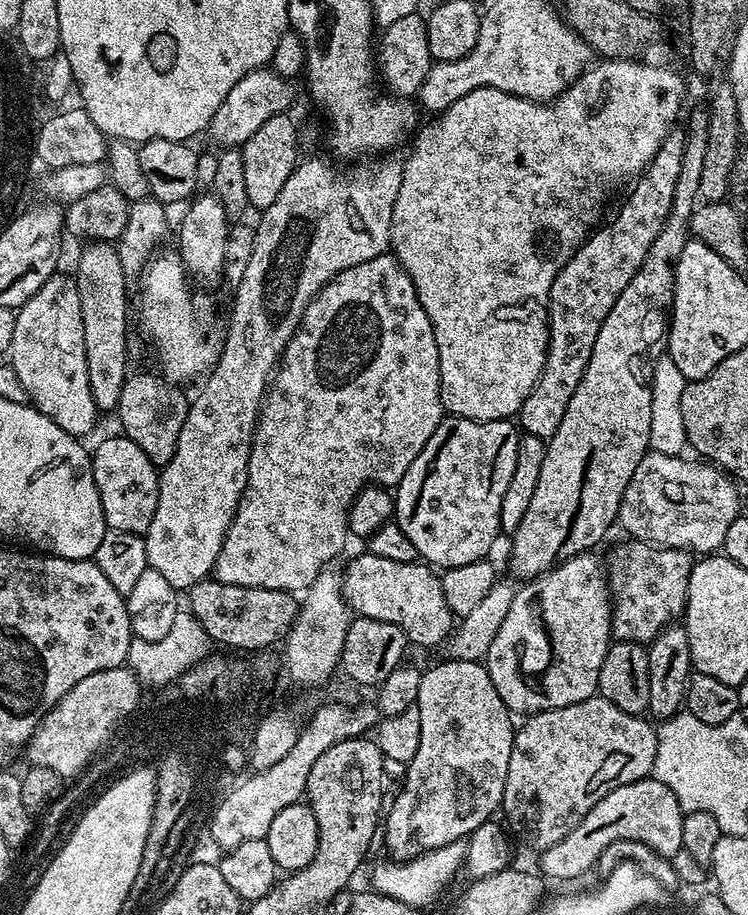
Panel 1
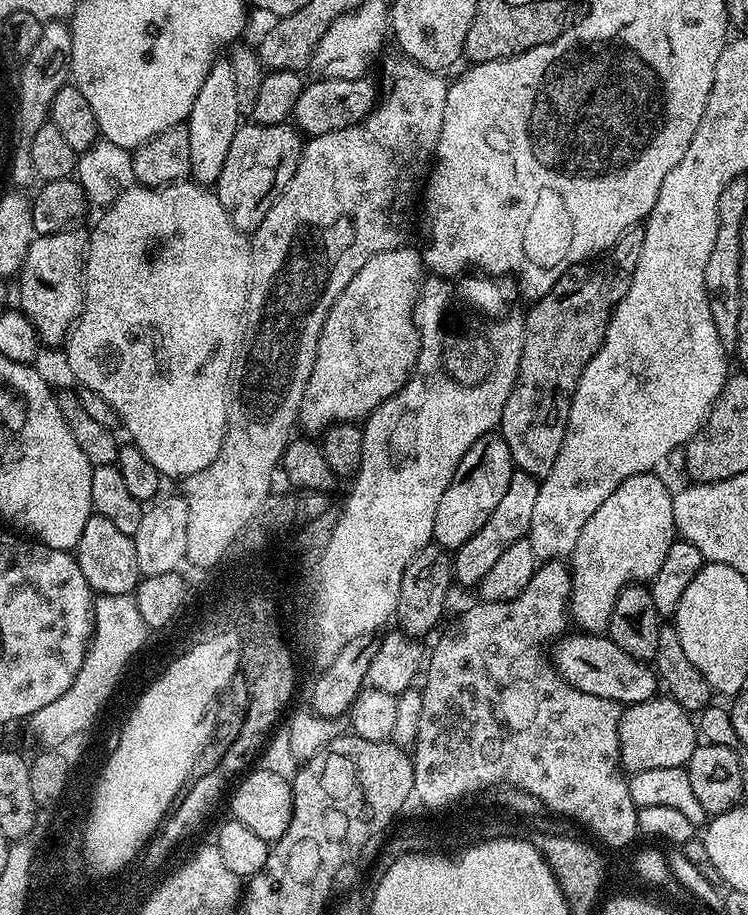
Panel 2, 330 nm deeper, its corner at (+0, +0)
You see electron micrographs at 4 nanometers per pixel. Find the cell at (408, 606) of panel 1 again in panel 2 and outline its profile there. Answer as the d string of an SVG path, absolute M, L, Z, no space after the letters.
M600 634L572 635L567 635L559 643L560 649L554 652L556 669L560 671L560 676L566 683L582 690L583 693L614 701L621 706L642 704L655 699L660 683L649 665L626 654L611 637Z

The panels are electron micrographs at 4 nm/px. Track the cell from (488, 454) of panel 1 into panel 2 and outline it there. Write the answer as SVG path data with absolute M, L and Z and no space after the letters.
M499 434L479 436L466 450L462 462L458 462L454 478L442 494L442 502L438 506L436 525L432 531L432 539L435 543L448 550L455 550L461 544L465 544L471 536L490 518L494 506L506 494L506 486L510 486L510 478L514 471L510 446L506 446L504 437Z

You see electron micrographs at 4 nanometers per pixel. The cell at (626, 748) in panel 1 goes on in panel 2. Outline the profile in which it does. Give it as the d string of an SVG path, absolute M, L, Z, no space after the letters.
M655 698L642 704L630 704L620 718L620 754L629 773L659 768L683 768L694 754L698 728L693 717L671 698Z

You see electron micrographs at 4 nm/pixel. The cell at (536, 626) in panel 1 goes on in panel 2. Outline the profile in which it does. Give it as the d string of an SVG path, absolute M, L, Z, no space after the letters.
M655 471L634 474L582 526L578 546L574 546L570 557L570 614L575 623L577 620L584 627L581 629L585 633L603 633L620 591L633 582L650 582L662 562L666 562L670 546L678 539L672 497Z

